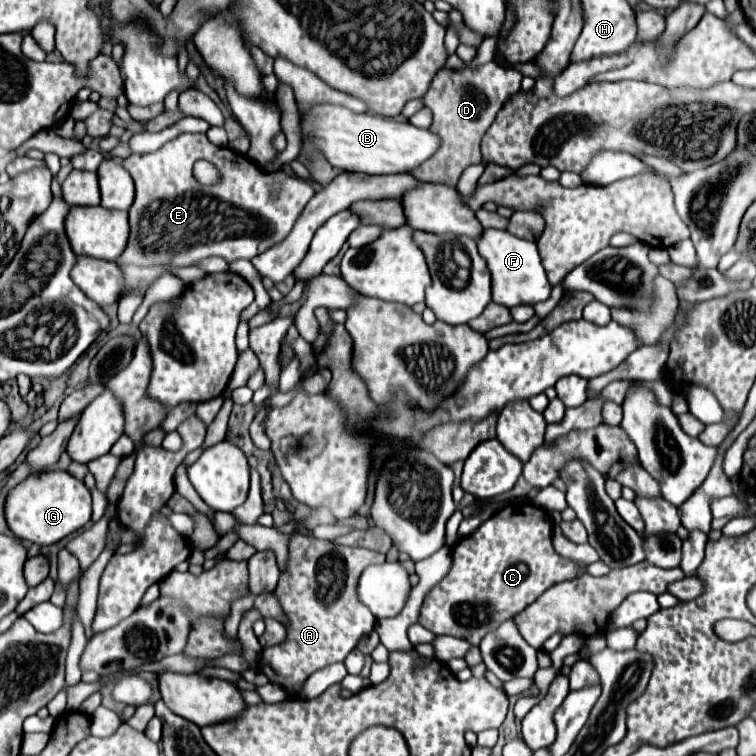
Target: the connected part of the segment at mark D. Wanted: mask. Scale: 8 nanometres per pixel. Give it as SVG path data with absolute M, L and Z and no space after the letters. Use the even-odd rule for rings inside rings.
M496 61L478 65L474 69L440 69L440 73L436 73L432 79L428 93L422 97L422 103L434 113L430 129L442 137L444 145L438 149L438 153L434 153L434 157L424 161L420 169L414 169L412 175L420 177L420 181L456 185L458 177L468 165L482 161L480 139L494 123L504 103L520 91L520 81L522 75L516 69L500 67Z

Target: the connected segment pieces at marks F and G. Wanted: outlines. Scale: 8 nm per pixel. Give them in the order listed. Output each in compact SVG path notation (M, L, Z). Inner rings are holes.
M486 229L484 237L480 237L478 241L478 251L486 259L488 269L492 273L492 301L494 303L500 303L504 307L516 307L516 305L536 305L540 301L550 299L552 285L540 263L536 243L518 239L510 235L508 231Z
M48 471L48 473L44 473L44 477L28 477L20 485L16 485L8 493L8 499L6 499L6 521L8 521L8 527L12 529L12 533L18 539L26 539L26 541L32 541L36 545L52 545L52 543L64 539L66 535L82 529L90 519L92 519L92 497L90 497L90 491L84 485L84 481L72 477L68 471Z

